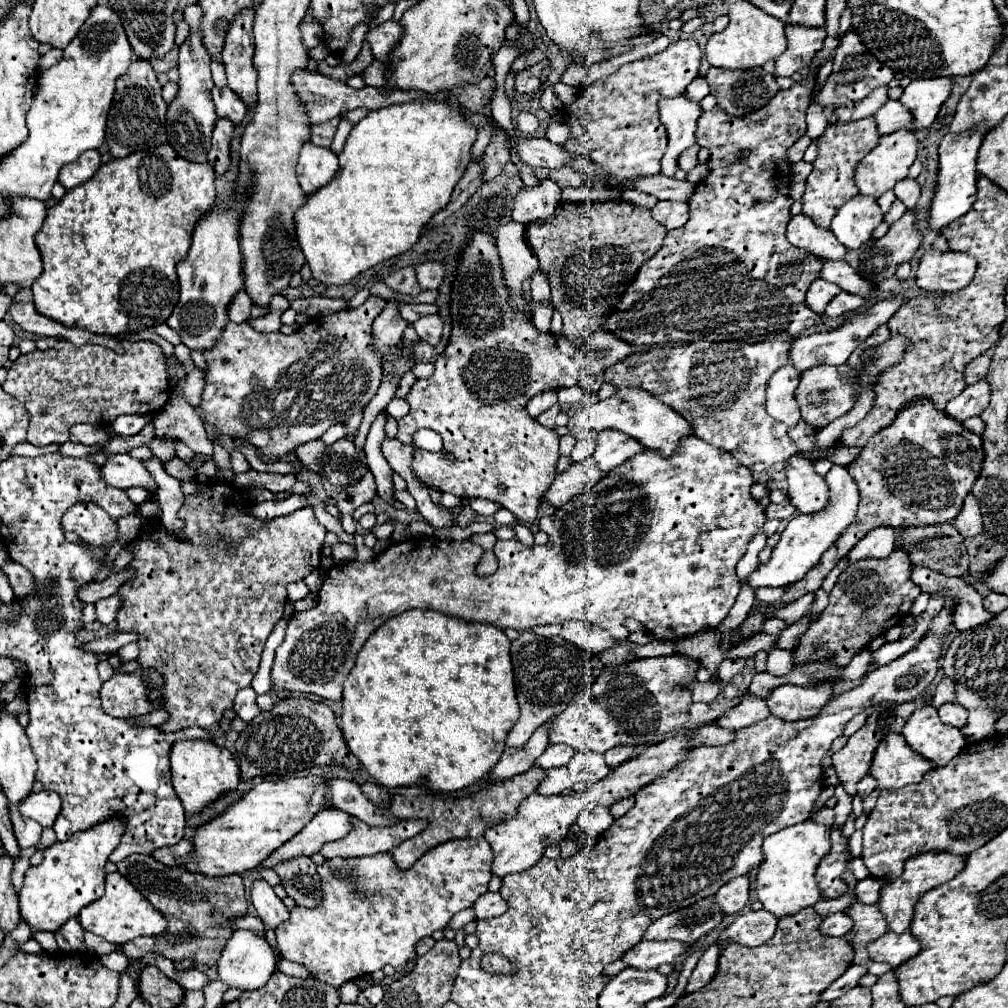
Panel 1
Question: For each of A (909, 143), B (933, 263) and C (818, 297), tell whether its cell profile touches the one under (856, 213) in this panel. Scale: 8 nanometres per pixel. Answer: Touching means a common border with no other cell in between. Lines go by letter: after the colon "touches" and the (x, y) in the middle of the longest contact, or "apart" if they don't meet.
A: touches (868, 195)
B: apart
C: apart

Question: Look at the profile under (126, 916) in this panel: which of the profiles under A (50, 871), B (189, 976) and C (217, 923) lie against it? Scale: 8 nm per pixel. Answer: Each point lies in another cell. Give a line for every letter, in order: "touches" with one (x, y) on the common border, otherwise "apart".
A: touches (98, 898)
B: apart
C: touches (151, 904)

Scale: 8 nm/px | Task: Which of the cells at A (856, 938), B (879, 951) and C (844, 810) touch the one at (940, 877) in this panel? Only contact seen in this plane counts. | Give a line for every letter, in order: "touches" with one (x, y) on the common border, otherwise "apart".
A: touches (884, 916)
B: touches (899, 933)
C: apart

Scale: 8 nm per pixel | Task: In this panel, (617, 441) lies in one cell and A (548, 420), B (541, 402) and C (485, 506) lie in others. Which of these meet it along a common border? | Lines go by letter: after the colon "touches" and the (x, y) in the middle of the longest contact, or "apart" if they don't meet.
A: apart
B: apart
C: apart

